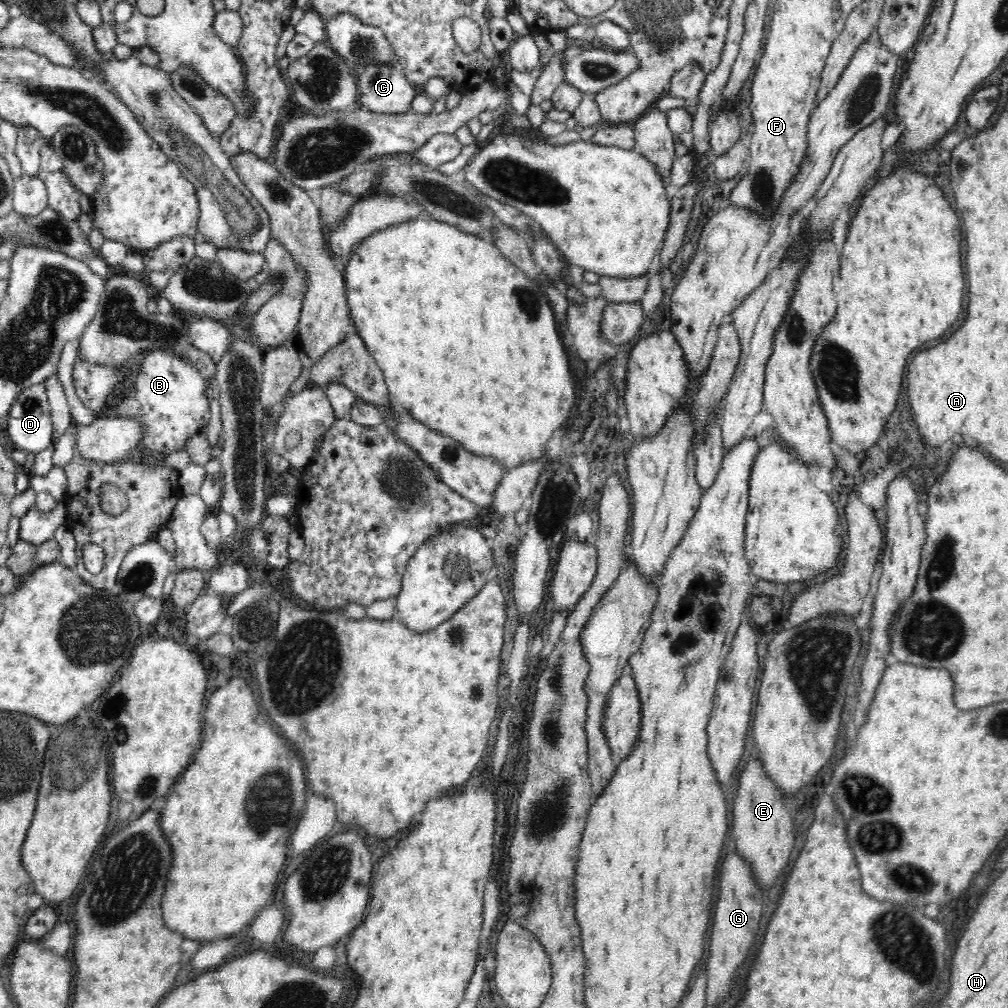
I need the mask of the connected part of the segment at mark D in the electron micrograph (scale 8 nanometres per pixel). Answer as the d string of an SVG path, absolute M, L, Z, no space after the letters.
M44 384L29 385L21 390L9 409L7 424L16 448L37 455L50 446L54 427Z

